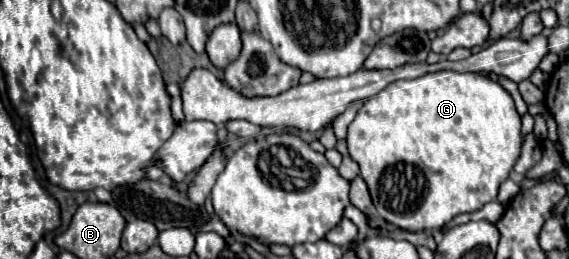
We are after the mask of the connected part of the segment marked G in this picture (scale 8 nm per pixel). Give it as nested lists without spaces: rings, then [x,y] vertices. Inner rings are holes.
[[[438,71],[438,73],[428,73],[418,79],[400,79],[390,83],[386,89],[382,89],[378,95],[370,97],[364,101],[364,105],[358,109],[354,121],[348,127],[348,151],[352,159],[360,165],[360,175],[366,181],[372,203],[378,211],[378,215],[388,221],[394,227],[406,229],[406,231],[430,231],[430,229],[440,229],[444,223],[448,223],[452,217],[460,213],[474,213],[482,209],[486,203],[494,201],[500,189],[500,183],[504,183],[520,157],[520,147],[522,147],[522,133],[520,133],[520,115],[516,113],[514,101],[510,93],[496,81],[482,77],[480,73],[456,73],[456,71]]]

